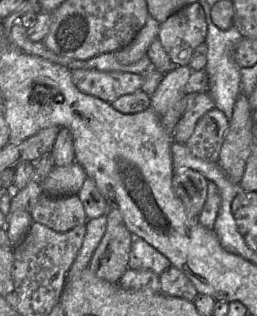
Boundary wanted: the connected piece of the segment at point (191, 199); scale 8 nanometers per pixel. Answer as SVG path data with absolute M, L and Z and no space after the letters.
M184 169L174 173L172 186L190 217L198 218L207 197L208 180L199 172Z

